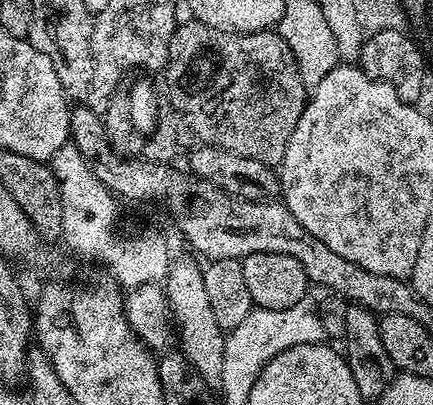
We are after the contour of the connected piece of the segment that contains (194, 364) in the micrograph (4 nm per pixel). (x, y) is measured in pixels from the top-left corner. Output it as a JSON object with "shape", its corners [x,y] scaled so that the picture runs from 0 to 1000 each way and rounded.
{"shape":[[[409,642],[393,657],[381,686],[386,743],[395,751],[395,780],[402,810],[413,812],[413,852],[432,899],[480,946],[503,943],[510,906],[520,886],[517,812],[501,802],[492,778],[490,751],[483,748],[480,721],[473,719],[471,667],[441,644]]]}

